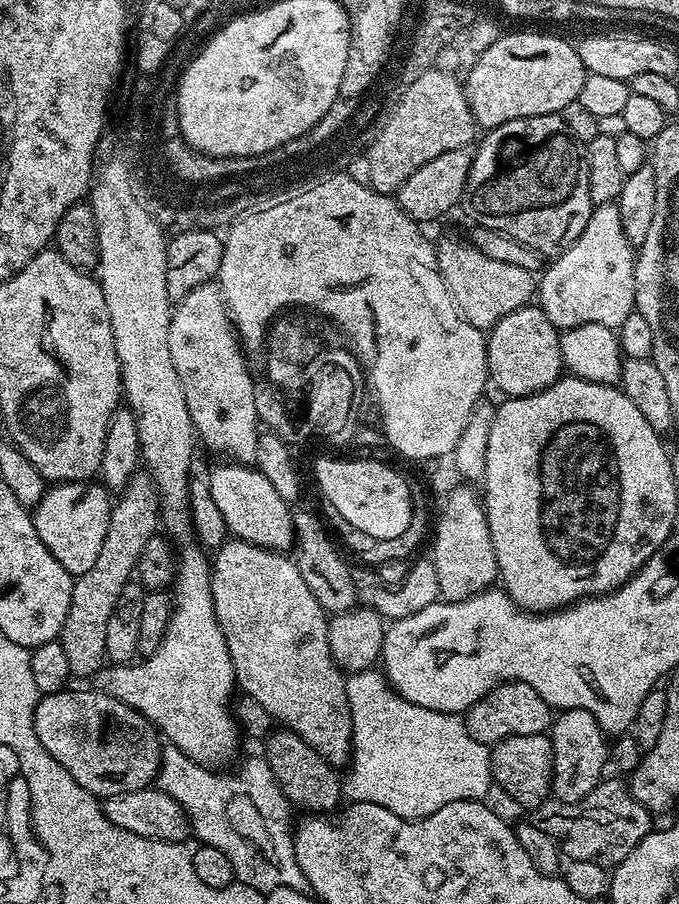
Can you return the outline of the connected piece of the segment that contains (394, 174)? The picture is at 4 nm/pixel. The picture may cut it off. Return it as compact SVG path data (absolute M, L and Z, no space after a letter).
M434 67L429 75L424 75L423 79L412 85L411 91L404 96L397 112L392 116L391 123L387 125L388 128L385 128L384 134L380 136L376 147L372 150L372 178L376 188L382 188L389 194L399 193L402 182L406 182L406 178L410 178L410 174L414 174L418 166L426 166L426 162L438 158L438 154L446 154L446 150L468 148L477 139L478 125L472 117L472 111L464 93L464 85L456 79L455 75Z

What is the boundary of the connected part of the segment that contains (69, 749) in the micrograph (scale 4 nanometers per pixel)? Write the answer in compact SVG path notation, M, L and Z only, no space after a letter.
M95 690L72 691L41 695L34 710L34 730L38 734L38 742L46 746L50 758L54 758L54 762L58 762L58 766L62 766L62 770L66 770L66 774L78 782L78 786L97 798L153 787L159 774L162 740L152 723L141 712L135 712L130 706L118 702L118 698L110 698Z

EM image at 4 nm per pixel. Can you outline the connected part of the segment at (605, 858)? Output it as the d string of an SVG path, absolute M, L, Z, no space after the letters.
M615 779L601 780L593 792L576 804L564 804L555 798L545 800L531 813L531 823L551 838L569 861L598 862L598 866L611 869L622 863L626 854L654 828L653 813L636 800L633 789L629 785L627 788L623 779Z

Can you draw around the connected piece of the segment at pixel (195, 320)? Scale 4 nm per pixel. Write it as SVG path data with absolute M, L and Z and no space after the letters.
M215 283L198 286L186 294L172 309L170 322L170 358L174 358L174 366L180 375L182 390L186 394L186 410L190 410L192 426L201 445L204 444L220 458L232 462L251 465L256 458L258 438L262 425L256 418L254 410L254 390L256 384L248 371L250 365L245 357L236 325L232 323L228 305Z

